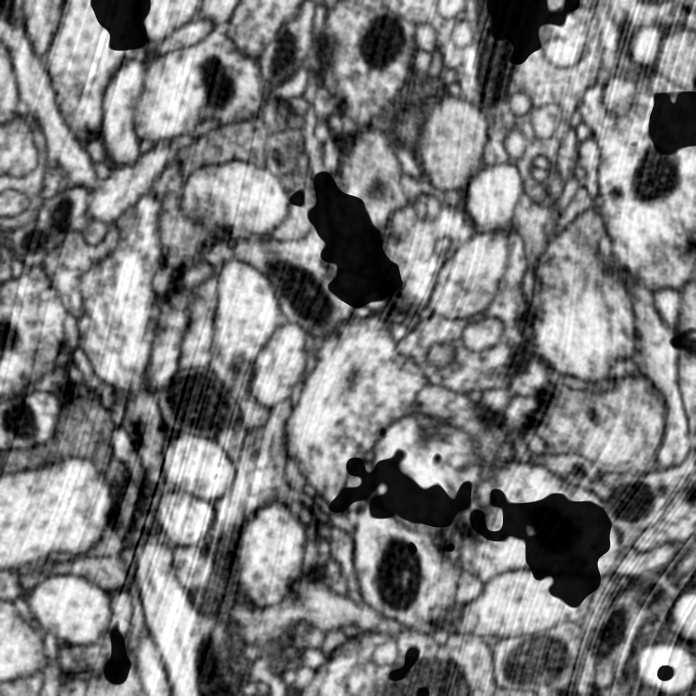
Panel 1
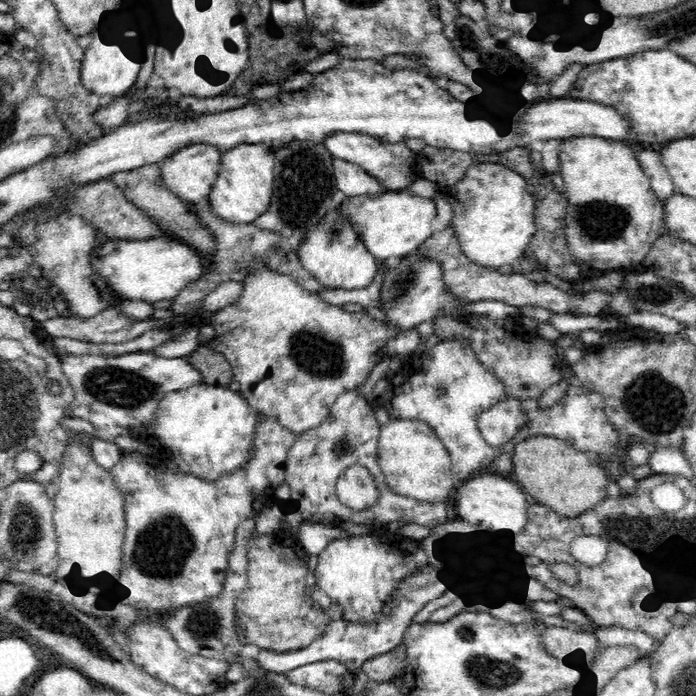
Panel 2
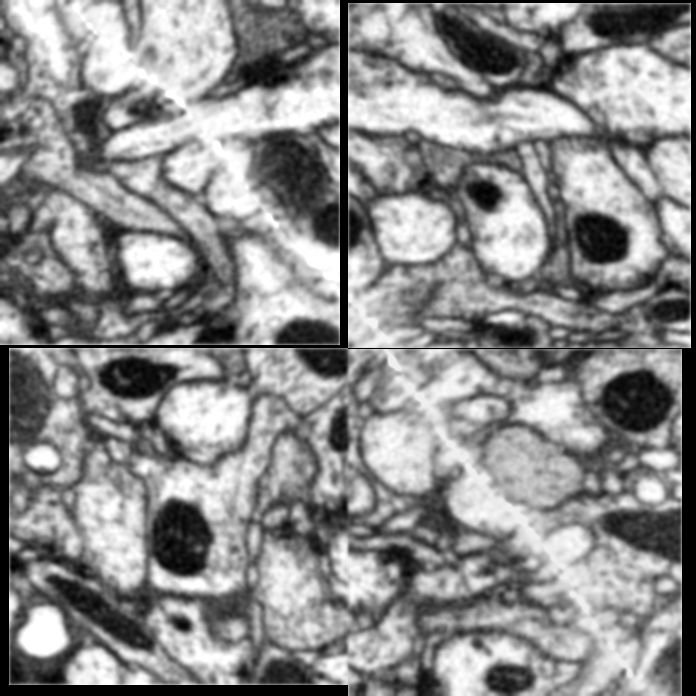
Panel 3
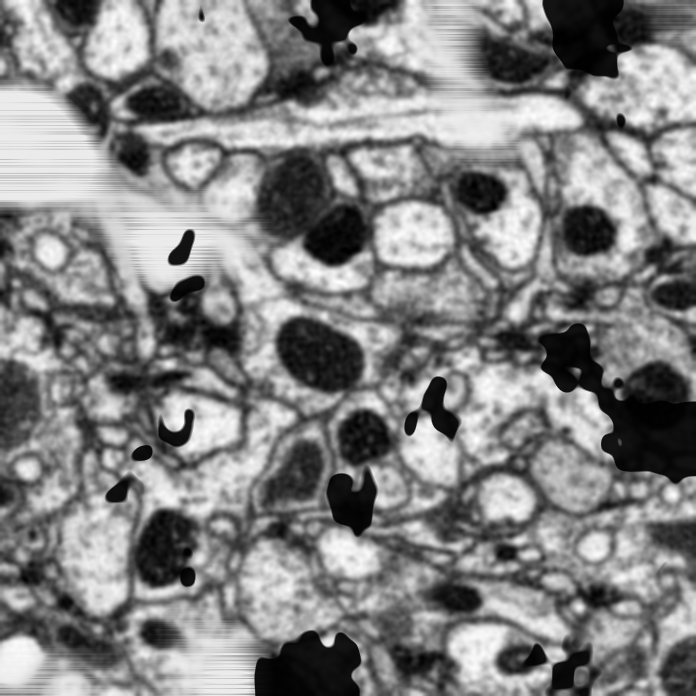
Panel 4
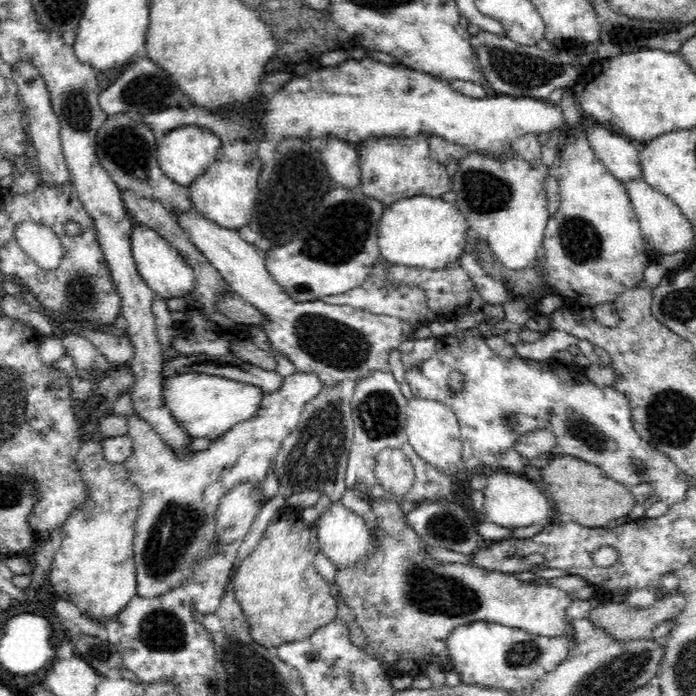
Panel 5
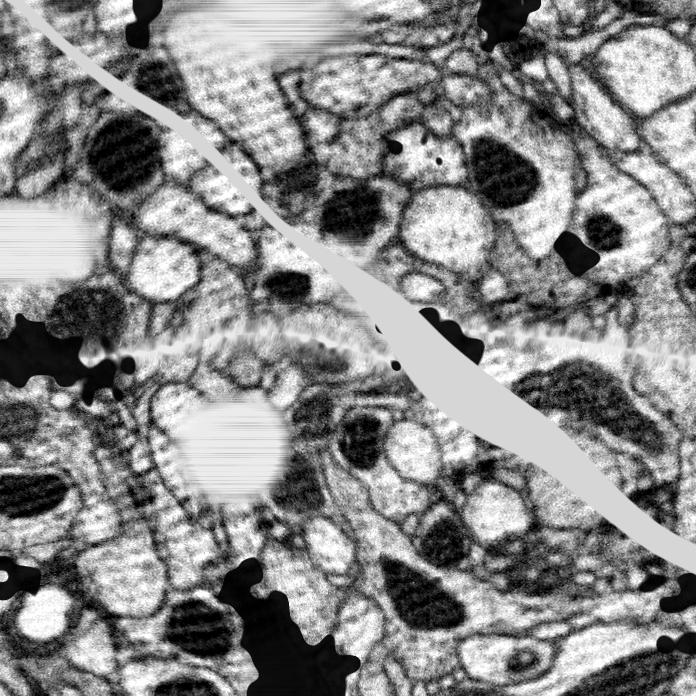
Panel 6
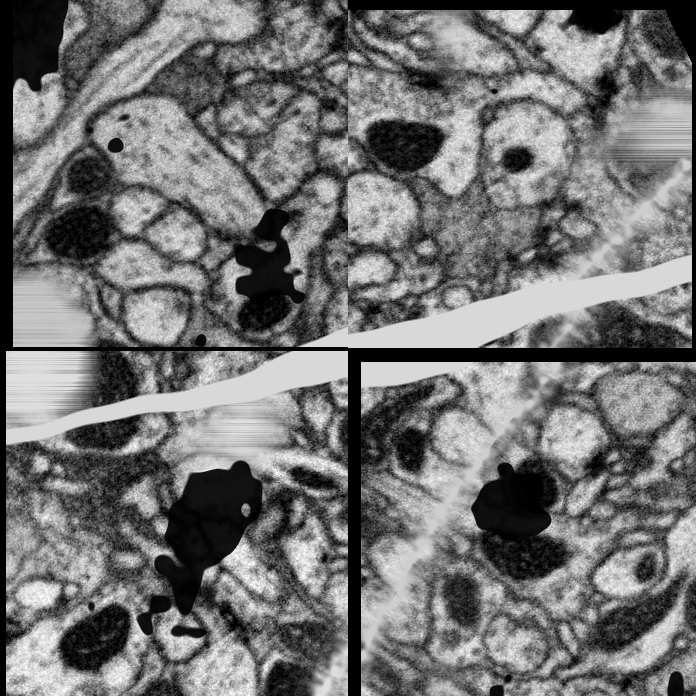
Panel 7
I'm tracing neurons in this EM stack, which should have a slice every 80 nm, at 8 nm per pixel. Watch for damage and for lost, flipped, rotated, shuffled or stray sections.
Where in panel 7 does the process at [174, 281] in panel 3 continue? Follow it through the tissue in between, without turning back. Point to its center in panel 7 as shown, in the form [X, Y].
[161, 315]

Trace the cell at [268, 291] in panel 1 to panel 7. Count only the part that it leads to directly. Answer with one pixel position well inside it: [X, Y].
[368, 209]

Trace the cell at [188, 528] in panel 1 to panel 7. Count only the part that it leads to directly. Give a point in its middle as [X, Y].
[133, 210]

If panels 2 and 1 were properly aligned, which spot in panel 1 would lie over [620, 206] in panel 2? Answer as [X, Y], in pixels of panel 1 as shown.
[205, 76]

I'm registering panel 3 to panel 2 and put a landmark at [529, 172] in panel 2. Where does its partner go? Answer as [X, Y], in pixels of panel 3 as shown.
[529, 181]

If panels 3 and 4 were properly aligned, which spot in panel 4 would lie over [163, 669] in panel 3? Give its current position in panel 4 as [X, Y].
[134, 686]

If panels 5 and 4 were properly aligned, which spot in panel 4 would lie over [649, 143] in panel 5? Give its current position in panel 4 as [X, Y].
[655, 133]

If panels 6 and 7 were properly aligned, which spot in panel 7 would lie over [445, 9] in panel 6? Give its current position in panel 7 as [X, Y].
[307, 22]

